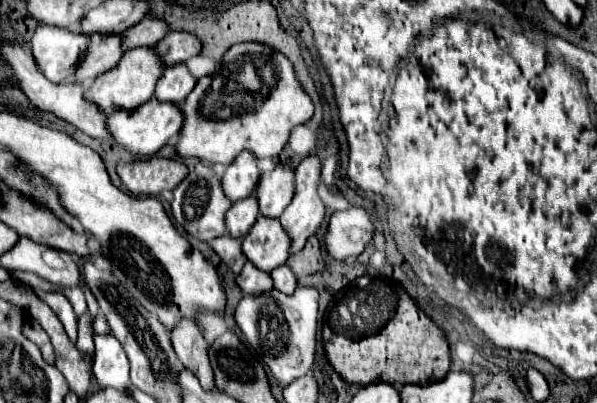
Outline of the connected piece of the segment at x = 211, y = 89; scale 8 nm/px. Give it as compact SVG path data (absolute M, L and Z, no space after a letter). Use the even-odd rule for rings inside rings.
M242 42L226 54L230 54L230 58L218 64L212 74L200 78L182 104L184 126L180 142L176 144L178 154L184 158L196 156L214 164L230 164L242 150L252 150L258 158L280 156L292 128L314 116L312 98L296 78L294 64L280 50L262 46L260 42ZM254 54L258 54L258 58L254 58ZM244 56L252 56L250 62L246 62ZM256 78L258 88L252 86ZM192 106L216 120L192 120Z

